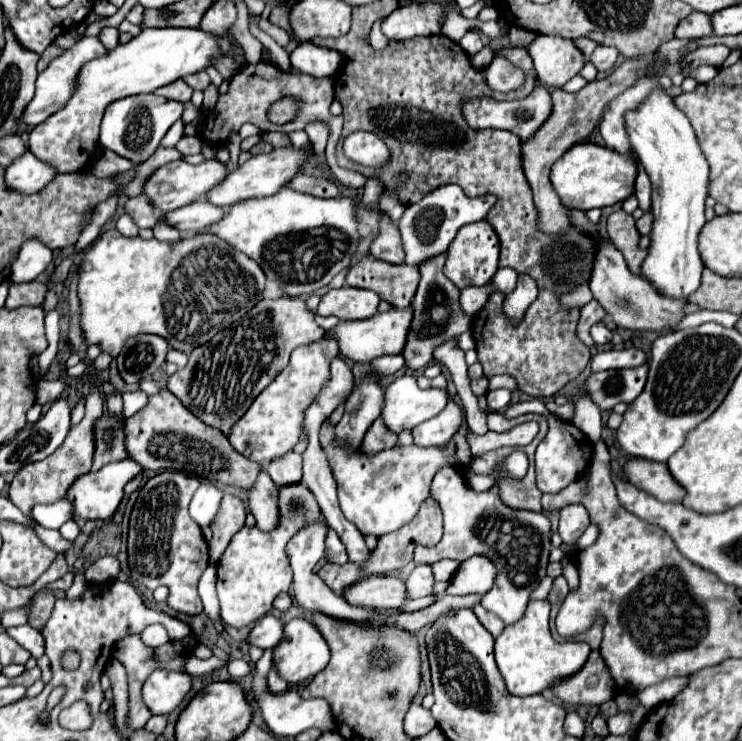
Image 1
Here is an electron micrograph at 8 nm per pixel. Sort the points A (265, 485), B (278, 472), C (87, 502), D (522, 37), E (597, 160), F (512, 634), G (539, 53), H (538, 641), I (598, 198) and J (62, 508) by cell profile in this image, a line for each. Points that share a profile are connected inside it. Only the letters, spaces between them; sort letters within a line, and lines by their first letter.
A
B
C
D
E I
F H
G
J

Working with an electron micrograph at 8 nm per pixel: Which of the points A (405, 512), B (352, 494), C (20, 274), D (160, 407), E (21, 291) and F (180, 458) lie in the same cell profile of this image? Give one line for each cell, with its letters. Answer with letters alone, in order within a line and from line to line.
A B
C
D F
E

